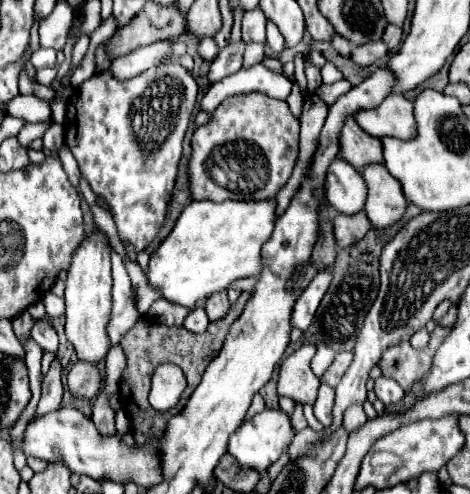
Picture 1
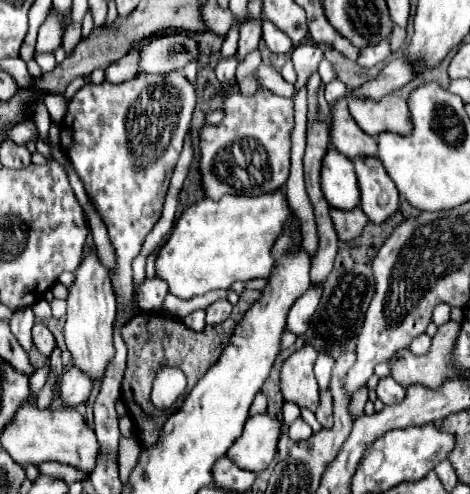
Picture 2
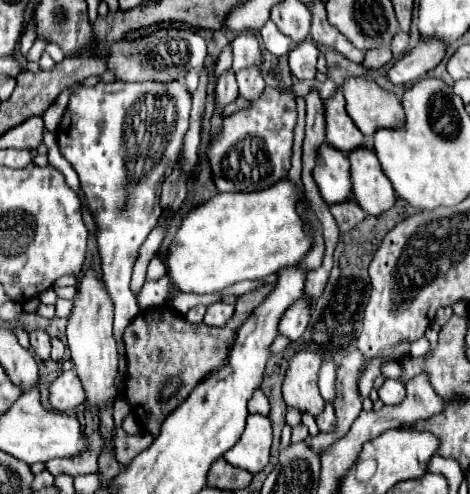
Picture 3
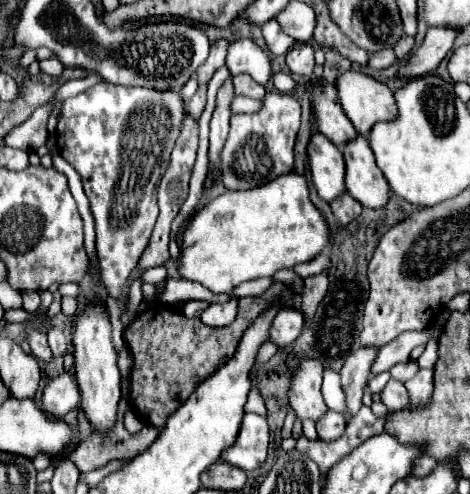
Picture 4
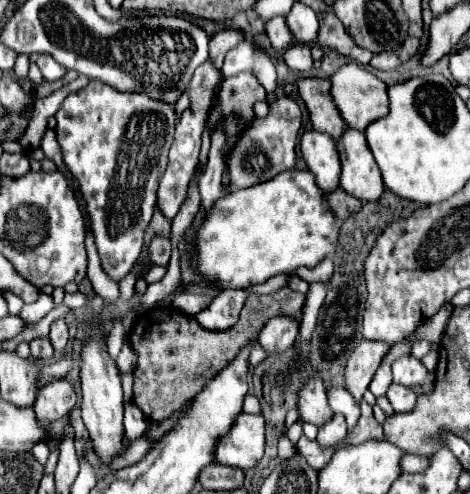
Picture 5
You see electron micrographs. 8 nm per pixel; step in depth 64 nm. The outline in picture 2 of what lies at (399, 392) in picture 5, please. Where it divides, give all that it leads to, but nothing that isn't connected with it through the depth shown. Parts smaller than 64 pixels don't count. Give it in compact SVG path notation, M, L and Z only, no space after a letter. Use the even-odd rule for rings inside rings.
M388 376L388 378L380 378L380 382L376 386L376 394L384 404L398 404L404 400L406 390Z

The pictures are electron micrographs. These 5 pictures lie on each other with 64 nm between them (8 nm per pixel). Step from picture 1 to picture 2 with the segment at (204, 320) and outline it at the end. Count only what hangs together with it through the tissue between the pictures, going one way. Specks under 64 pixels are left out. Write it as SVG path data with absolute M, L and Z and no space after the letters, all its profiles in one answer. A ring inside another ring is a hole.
M196 310L196 312L192 312L190 316L186 316L186 318L184 318L184 324L186 324L188 328L196 330L196 332L204 330L204 326L206 326L206 322L204 322L204 310Z

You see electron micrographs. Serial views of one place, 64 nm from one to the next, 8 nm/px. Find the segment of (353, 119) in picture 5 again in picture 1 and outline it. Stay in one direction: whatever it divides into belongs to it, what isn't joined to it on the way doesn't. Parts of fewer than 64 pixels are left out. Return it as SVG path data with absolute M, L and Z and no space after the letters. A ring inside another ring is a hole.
M390 94L386 96L386 104L378 108L356 112L356 122L372 136L396 136L402 140L416 138L416 120L414 120L414 102L404 96Z

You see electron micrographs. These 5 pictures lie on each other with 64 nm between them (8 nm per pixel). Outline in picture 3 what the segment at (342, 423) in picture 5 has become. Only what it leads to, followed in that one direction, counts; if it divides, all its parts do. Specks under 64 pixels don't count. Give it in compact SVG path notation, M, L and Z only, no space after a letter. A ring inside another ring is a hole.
M326 402L324 410L316 416L316 424L320 432L332 432L332 428L336 428L336 416L334 416L334 408L330 402Z

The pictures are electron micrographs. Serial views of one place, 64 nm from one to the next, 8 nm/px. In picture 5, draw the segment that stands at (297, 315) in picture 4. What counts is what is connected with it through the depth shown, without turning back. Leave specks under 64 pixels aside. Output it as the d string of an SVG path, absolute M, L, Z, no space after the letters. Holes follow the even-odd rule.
M276 316L266 322L266 326L258 334L258 344L268 352L284 352L292 348L296 336L298 336L298 320L292 316Z

